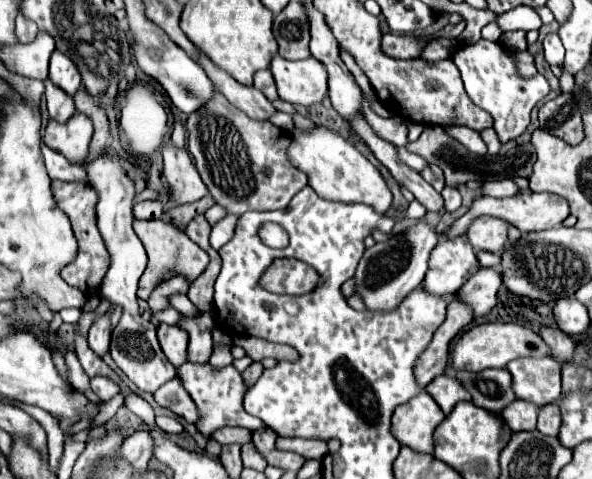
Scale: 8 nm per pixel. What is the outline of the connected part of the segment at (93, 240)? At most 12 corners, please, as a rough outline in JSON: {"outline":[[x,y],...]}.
{"outline":[[53,180],[57,206],[69,216],[77,258],[61,278],[95,296],[109,268],[99,234],[99,196],[87,182]]}

